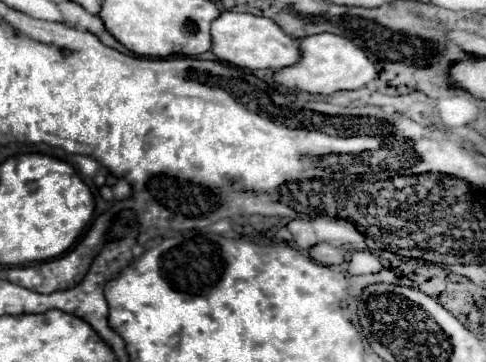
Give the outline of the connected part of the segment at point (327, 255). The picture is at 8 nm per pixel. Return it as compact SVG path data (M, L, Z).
M319 242L315 244L315 248L309 248L307 252L315 262L321 262L321 264L341 264L345 260L341 252L333 244L327 244L327 242Z

